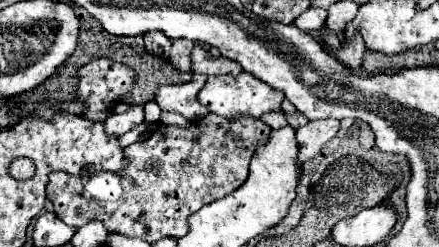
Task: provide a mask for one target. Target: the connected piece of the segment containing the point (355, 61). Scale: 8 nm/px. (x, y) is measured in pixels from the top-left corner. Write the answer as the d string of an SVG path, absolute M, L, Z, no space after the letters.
M358 36L358 38L354 38L352 42L346 42L346 44L340 48L338 54L336 54L336 58L338 58L342 64L346 64L348 68L358 70L358 68L362 68L362 58L364 58L364 54L366 54L366 46L364 46L362 38Z

